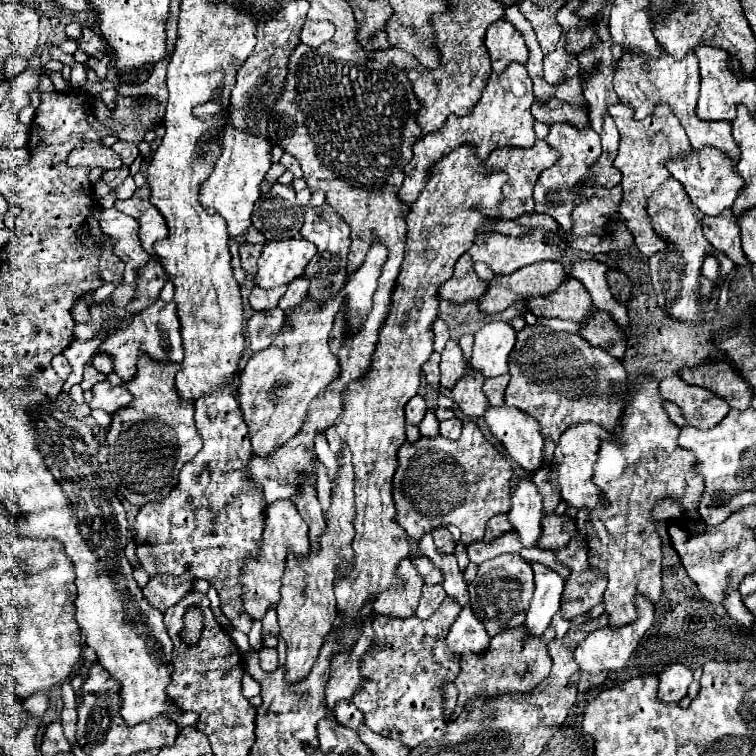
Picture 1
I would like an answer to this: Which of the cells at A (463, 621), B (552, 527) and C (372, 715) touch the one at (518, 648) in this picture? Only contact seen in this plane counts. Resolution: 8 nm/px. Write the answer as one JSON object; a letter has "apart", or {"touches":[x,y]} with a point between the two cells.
{"A":{"touches":[476,652]},"B":"apart","C":{"touches":[459,668]}}

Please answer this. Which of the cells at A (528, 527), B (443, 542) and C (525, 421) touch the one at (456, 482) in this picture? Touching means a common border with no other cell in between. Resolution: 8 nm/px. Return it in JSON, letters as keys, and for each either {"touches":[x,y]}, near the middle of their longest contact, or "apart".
{"A":{"touches":[510,504]},"B":{"touches":[438,526]},"C":{"touches":[512,460]}}

